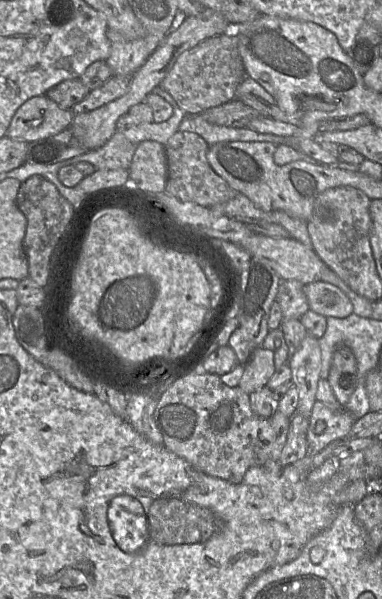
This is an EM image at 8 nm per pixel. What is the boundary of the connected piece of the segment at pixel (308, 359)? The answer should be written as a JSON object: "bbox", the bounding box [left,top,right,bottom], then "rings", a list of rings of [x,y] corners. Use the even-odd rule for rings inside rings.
{"bbox":[288,334,321,419],"rings":[[[308,334],[289,359],[288,365],[292,374],[291,381],[299,393],[297,411],[309,419],[317,400],[316,392],[321,379],[321,350],[318,339]]]}

